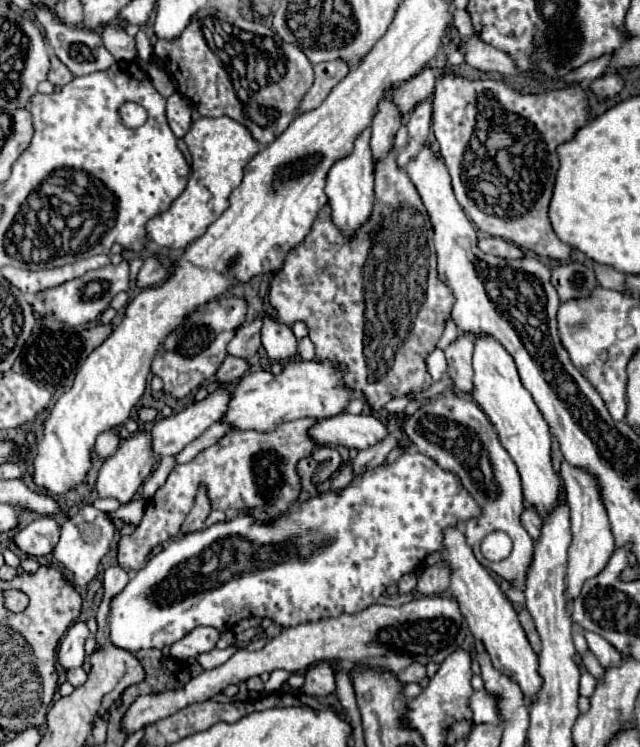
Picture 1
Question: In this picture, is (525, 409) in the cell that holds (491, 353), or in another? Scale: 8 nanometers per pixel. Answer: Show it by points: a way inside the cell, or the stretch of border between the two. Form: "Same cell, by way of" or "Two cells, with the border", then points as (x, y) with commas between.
Same cell, by way of (493, 381)

